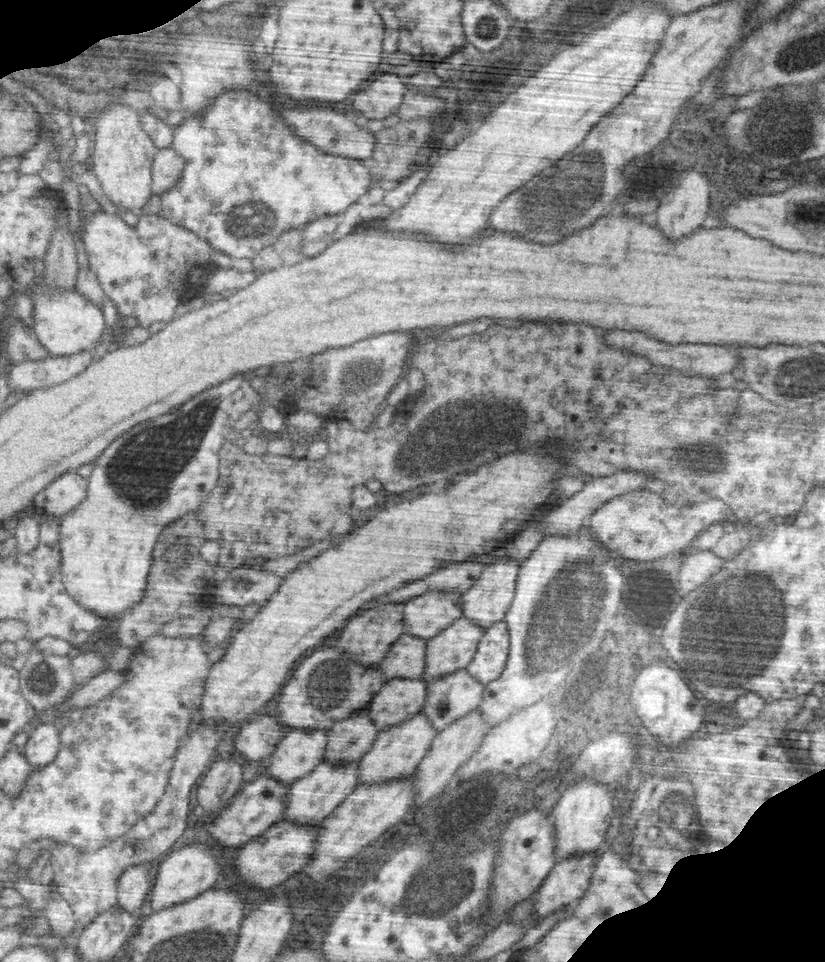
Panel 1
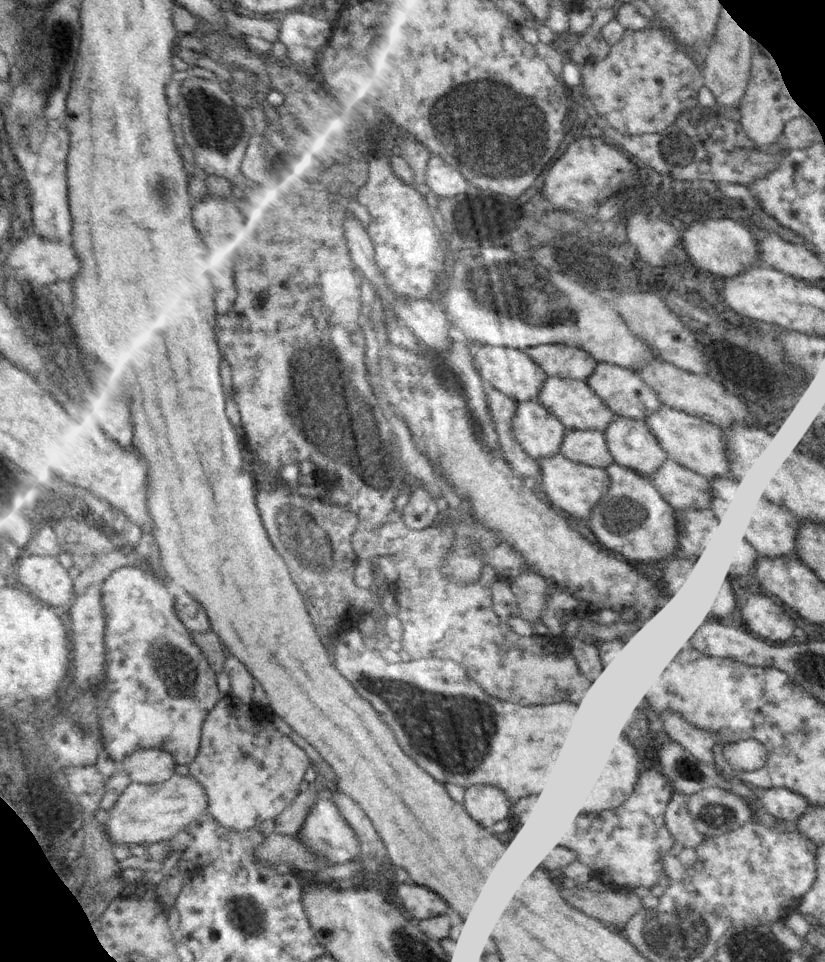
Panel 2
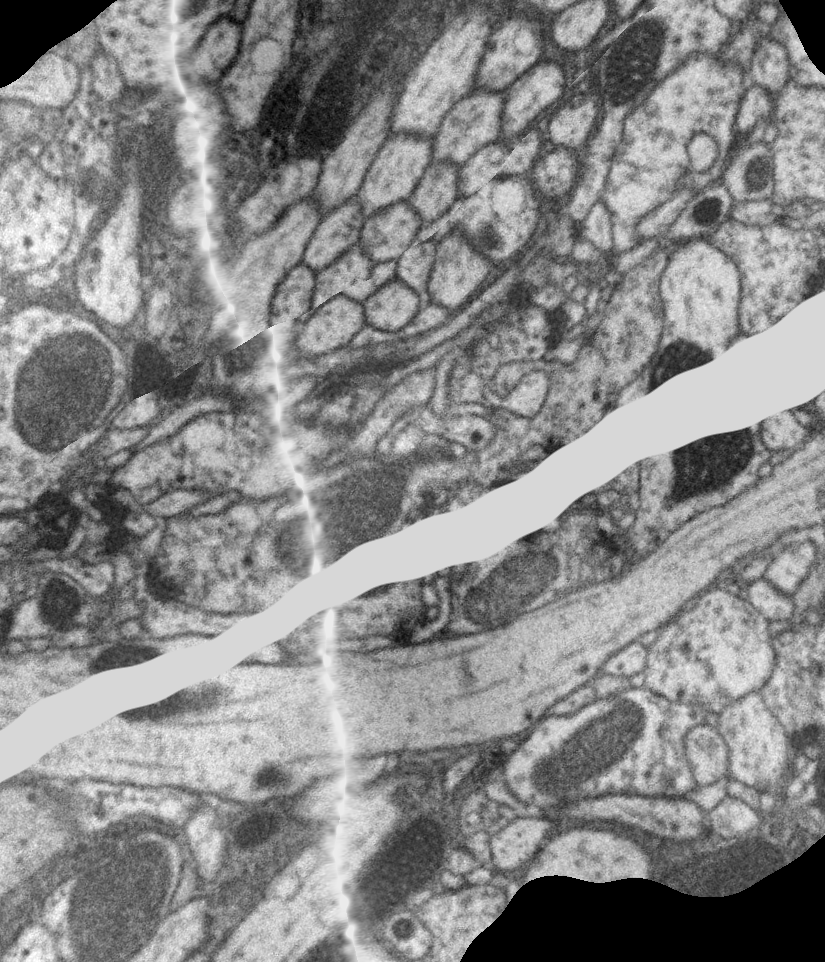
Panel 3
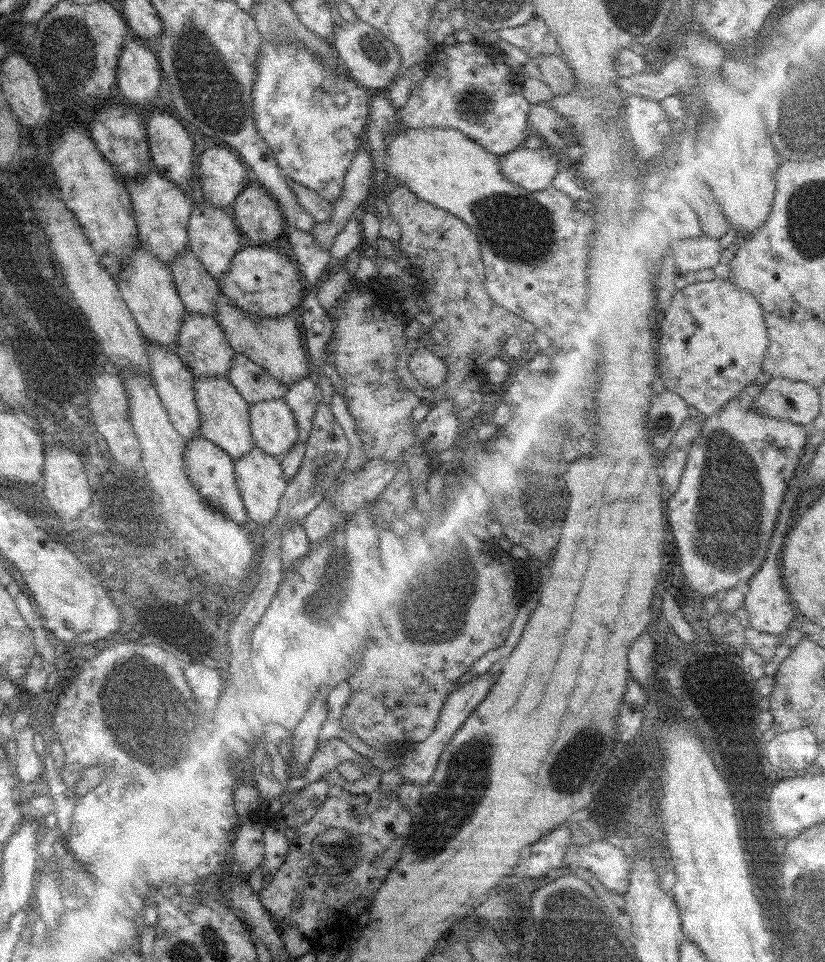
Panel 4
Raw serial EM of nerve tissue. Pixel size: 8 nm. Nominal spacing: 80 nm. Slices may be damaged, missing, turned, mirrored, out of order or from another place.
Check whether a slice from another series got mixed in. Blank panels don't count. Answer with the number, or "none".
none

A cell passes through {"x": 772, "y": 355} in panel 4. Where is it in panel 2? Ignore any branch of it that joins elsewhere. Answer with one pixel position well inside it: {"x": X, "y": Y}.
{"x": 144, "y": 814}

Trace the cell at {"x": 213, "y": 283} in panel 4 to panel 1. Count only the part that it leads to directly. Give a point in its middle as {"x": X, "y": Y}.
{"x": 352, "y": 738}

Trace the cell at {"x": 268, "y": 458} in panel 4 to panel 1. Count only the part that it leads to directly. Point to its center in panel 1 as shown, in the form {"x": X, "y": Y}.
{"x": 487, "y": 601}

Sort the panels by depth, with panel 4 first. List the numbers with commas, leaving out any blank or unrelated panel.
4, 3, 2, 1

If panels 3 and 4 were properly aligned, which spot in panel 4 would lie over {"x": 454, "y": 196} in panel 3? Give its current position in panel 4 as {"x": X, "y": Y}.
{"x": 212, "y": 285}

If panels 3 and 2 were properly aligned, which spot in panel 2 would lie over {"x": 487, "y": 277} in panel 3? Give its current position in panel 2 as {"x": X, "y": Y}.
{"x": 580, "y": 521}

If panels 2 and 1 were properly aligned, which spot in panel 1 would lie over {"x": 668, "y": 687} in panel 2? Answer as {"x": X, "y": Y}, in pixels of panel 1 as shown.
{"x": 170, "y": 669}

